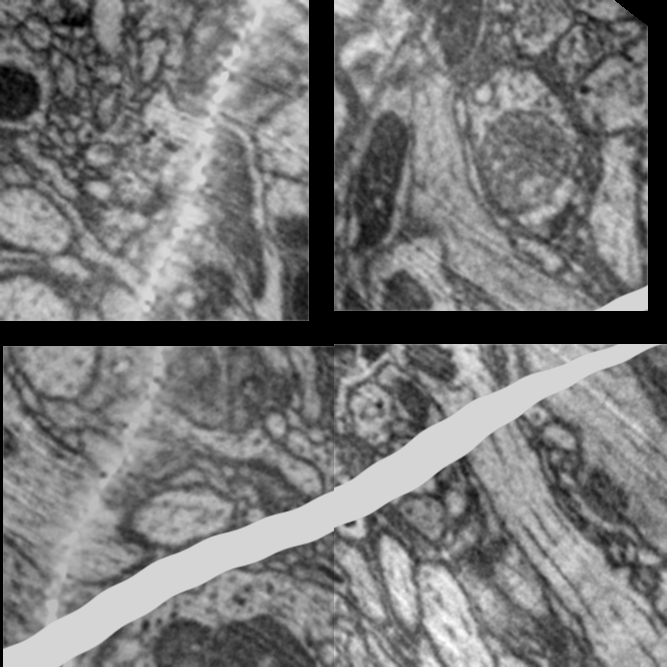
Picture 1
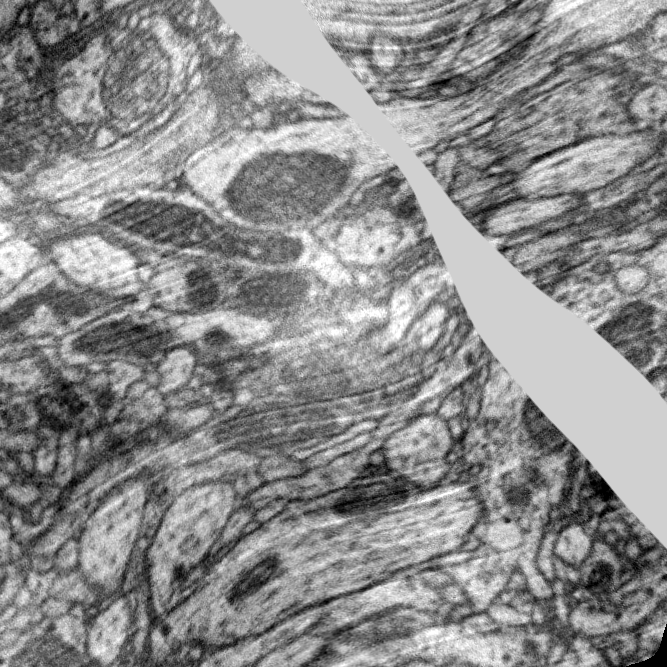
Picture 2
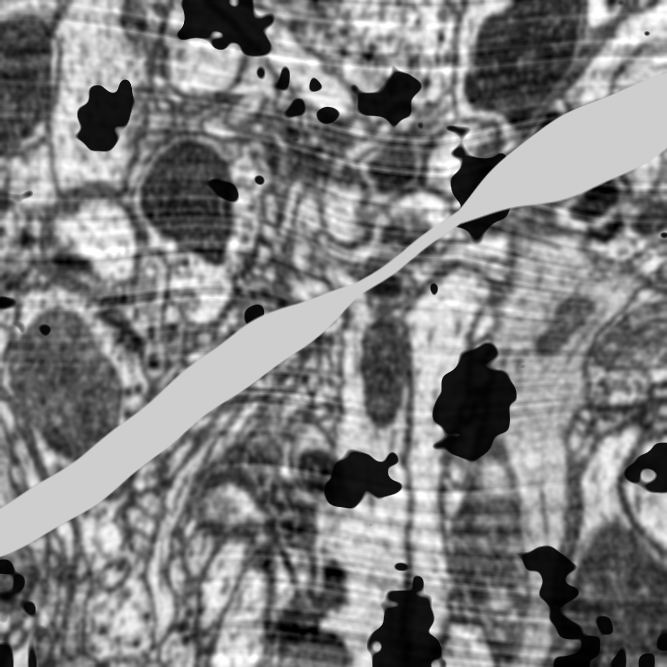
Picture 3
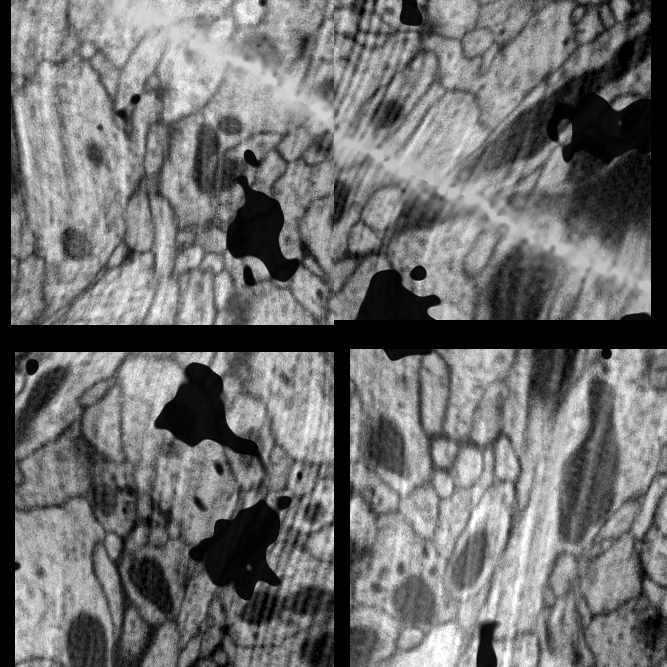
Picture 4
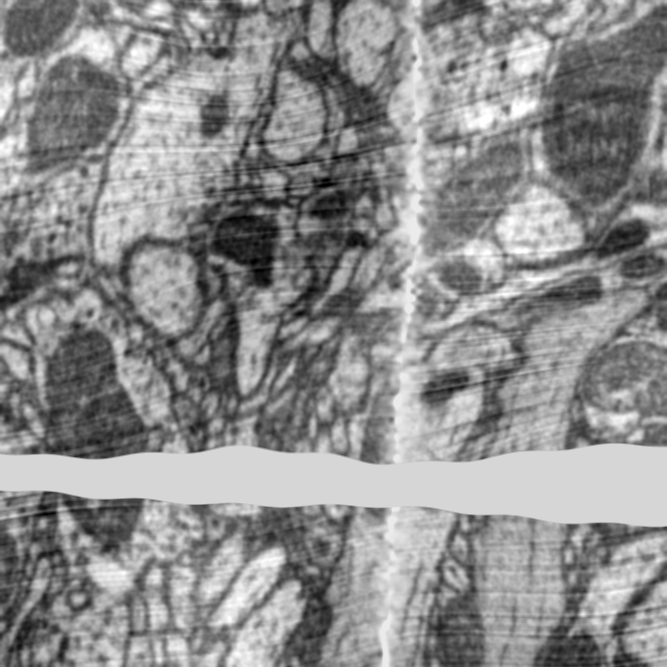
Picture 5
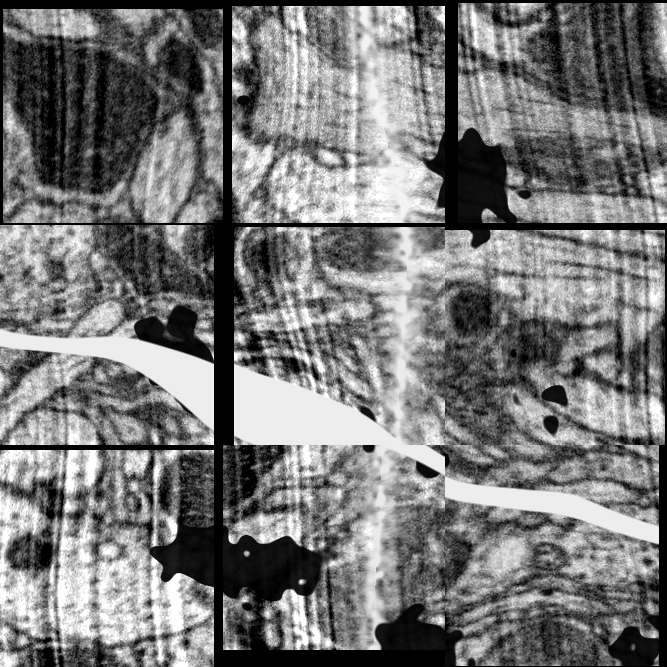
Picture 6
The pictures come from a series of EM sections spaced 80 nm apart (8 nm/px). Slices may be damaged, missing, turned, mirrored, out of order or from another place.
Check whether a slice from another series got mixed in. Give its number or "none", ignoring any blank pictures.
4

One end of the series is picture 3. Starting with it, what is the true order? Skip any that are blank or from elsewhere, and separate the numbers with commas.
3, 6, 5, 1, 2

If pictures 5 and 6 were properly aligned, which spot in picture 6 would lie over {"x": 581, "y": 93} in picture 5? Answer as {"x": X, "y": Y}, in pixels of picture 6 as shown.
{"x": 72, "y": 148}

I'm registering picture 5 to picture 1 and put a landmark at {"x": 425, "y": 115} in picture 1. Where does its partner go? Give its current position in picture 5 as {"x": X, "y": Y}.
{"x": 615, "y": 299}

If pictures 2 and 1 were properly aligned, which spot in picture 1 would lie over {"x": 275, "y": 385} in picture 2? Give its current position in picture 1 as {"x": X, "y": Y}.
{"x": 239, "y": 356}

